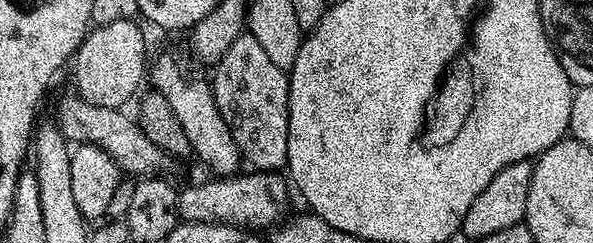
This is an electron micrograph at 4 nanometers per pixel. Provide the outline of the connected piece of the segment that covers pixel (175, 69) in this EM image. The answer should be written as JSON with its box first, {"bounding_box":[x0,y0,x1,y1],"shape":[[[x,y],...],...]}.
{"bounding_box":[150,54,242,176],"shape":[[[160,54],[156,63],[150,66],[150,82],[158,93],[166,96],[170,108],[174,108],[174,116],[178,116],[178,124],[182,124],[182,132],[186,132],[186,140],[190,140],[195,161],[209,166],[216,176],[231,176],[241,169],[242,148],[234,140],[222,112],[218,112],[218,104],[212,95],[211,85],[194,75],[188,74],[188,62],[176,54]]]}

